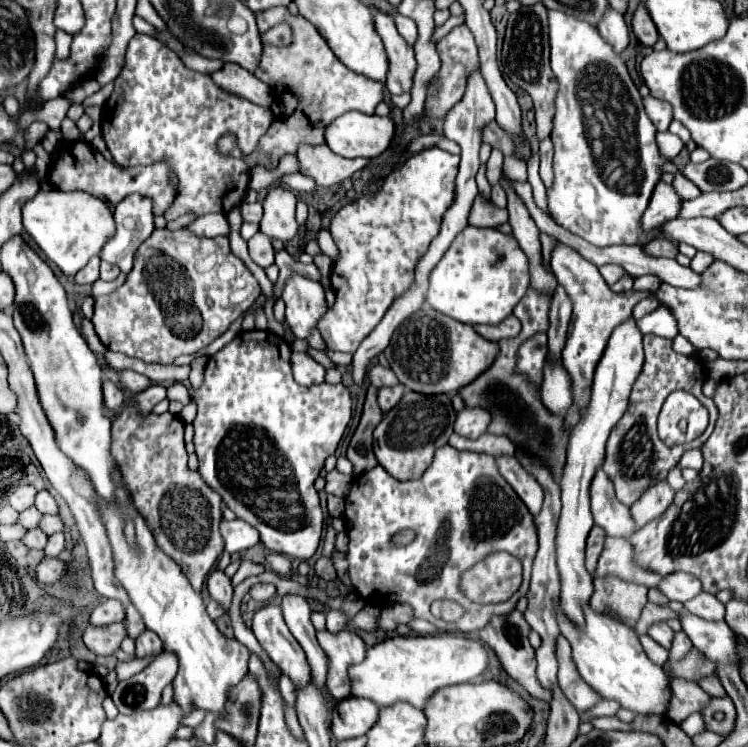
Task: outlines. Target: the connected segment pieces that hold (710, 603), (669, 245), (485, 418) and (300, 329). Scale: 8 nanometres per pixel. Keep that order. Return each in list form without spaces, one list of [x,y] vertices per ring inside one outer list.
[[[701,593],[695,599],[685,603],[685,609],[689,609],[693,615],[707,619],[707,621],[721,621],[725,619],[725,605],[711,593]]]
[[[657,237],[657,239],[651,239],[643,251],[651,257],[669,257],[669,259],[675,259],[679,249],[677,245],[671,241],[671,239],[665,239],[665,237]]]
[[[463,409],[455,421],[455,433],[469,439],[477,439],[485,433],[489,421],[491,417],[485,409]]]
[[[299,275],[287,281],[283,301],[287,305],[285,321],[297,339],[307,339],[317,329],[317,321],[327,313],[323,285]]]

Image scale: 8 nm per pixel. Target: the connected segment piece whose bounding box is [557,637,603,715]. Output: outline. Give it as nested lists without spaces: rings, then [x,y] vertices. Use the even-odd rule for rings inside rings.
[[[565,637],[557,639],[557,659],[559,659],[559,687],[565,693],[565,697],[571,701],[579,715],[593,709],[603,697],[591,685],[587,685],[583,677],[577,673],[571,661],[571,647],[565,641]]]

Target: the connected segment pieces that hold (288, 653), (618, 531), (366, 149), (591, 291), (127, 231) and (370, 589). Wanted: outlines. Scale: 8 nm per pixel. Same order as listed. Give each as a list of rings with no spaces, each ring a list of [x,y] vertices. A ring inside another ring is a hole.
[[[267,605],[259,609],[253,617],[251,629],[269,659],[281,669],[281,673],[285,673],[297,689],[305,689],[311,679],[307,657],[301,645],[287,629],[281,607]]]
[[[597,469],[591,485],[591,513],[595,519],[595,525],[603,527],[607,535],[611,537],[623,537],[629,539],[633,533],[639,531],[637,525],[633,525],[631,509],[617,501],[617,495],[613,493],[613,483],[603,473],[603,469]]]
[[[349,111],[325,127],[325,143],[341,157],[379,157],[391,143],[395,125],[389,117]]]
[[[557,243],[551,253],[551,271],[557,277],[557,281],[567,289],[567,293],[573,301],[573,317],[571,317],[571,325],[569,325],[569,335],[567,335],[565,347],[561,351],[563,367],[571,375],[571,383],[573,383],[573,405],[565,413],[567,427],[571,429],[579,419],[581,405],[585,405],[585,401],[589,401],[589,387],[593,381],[593,373],[595,373],[595,367],[597,367],[605,347],[607,347],[607,341],[609,341],[613,329],[617,325],[625,323],[627,319],[631,319],[631,309],[635,307],[635,303],[639,299],[647,297],[649,293],[625,291],[625,293],[617,295],[615,291],[611,291],[611,287],[605,283],[599,269],[591,261],[583,259],[575,249],[571,249],[563,243]]]
[[[133,193],[115,207],[113,217],[117,229],[103,245],[101,259],[129,273],[133,267],[135,251],[153,233],[151,201]]]
[[[451,445],[439,447],[433,459],[433,465],[425,471],[425,475],[417,481],[397,481],[393,479],[381,465],[373,467],[371,471],[355,477],[349,495],[345,497],[345,523],[347,523],[347,535],[349,535],[349,577],[355,587],[355,591],[365,601],[375,601],[379,605],[387,603],[407,603],[413,609],[413,615],[419,619],[427,619],[433,625],[437,625],[439,631],[447,633],[475,633],[489,621],[491,615],[507,615],[509,609],[517,605],[517,601],[529,591],[529,579],[531,579],[531,567],[537,555],[537,529],[533,525],[533,517],[527,509],[527,505],[517,497],[517,493],[511,489],[511,485],[497,473],[495,459],[487,453],[475,453],[475,451],[459,451]],[[405,529],[415,531],[415,539],[409,545],[395,545],[393,535]],[[491,553],[511,553],[523,563],[523,585],[521,589],[503,603],[493,605],[477,605],[475,601],[469,601],[461,593],[461,573],[465,569],[471,569],[477,561],[483,561],[483,557]],[[437,599],[457,599],[469,613],[455,623],[439,621],[431,615],[429,607]]]

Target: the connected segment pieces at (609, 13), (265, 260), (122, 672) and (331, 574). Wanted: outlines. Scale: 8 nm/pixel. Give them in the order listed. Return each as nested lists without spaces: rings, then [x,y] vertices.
[[[609,7],[609,9],[603,13],[597,29],[599,29],[601,37],[603,37],[607,43],[613,45],[613,49],[615,49],[617,53],[621,53],[621,51],[627,47],[627,43],[629,43],[627,25],[625,25],[625,21],[623,21],[623,15],[621,15],[619,11],[615,11],[613,7]]]
[[[261,231],[249,239],[249,255],[263,269],[275,263],[275,249],[271,245],[271,239],[265,237]]]
[[[131,659],[127,663],[117,663],[117,679],[129,679],[133,677],[137,671],[141,671],[141,659]]]
[[[325,557],[317,559],[317,563],[315,563],[315,575],[319,579],[325,579],[325,581],[335,581],[335,577],[337,577],[337,573],[333,569],[333,563],[329,559],[325,559]]]

